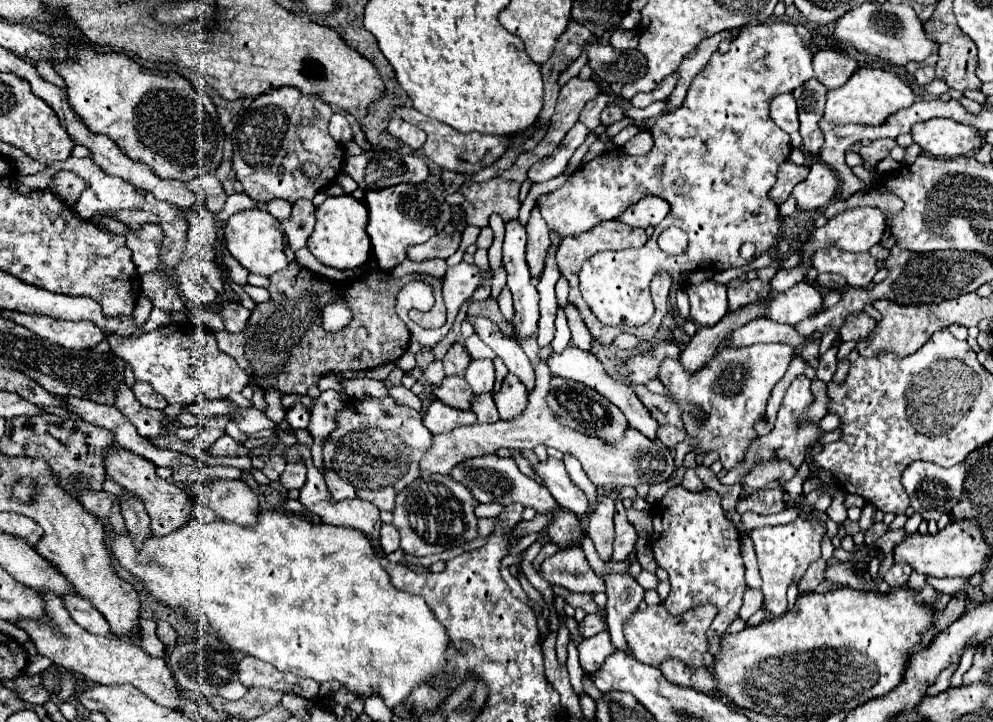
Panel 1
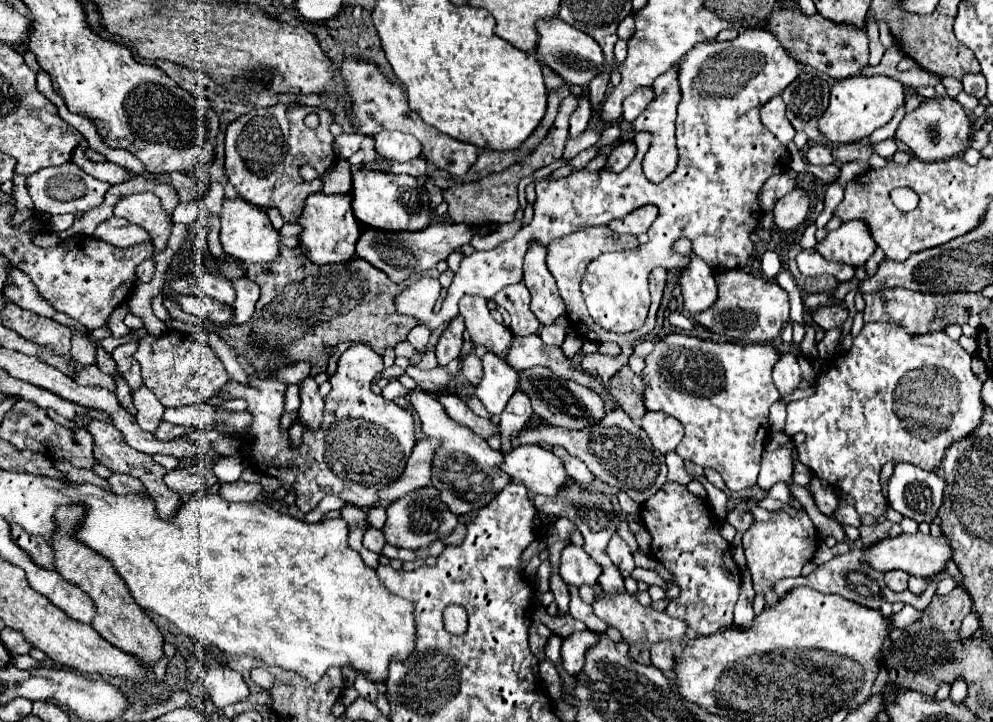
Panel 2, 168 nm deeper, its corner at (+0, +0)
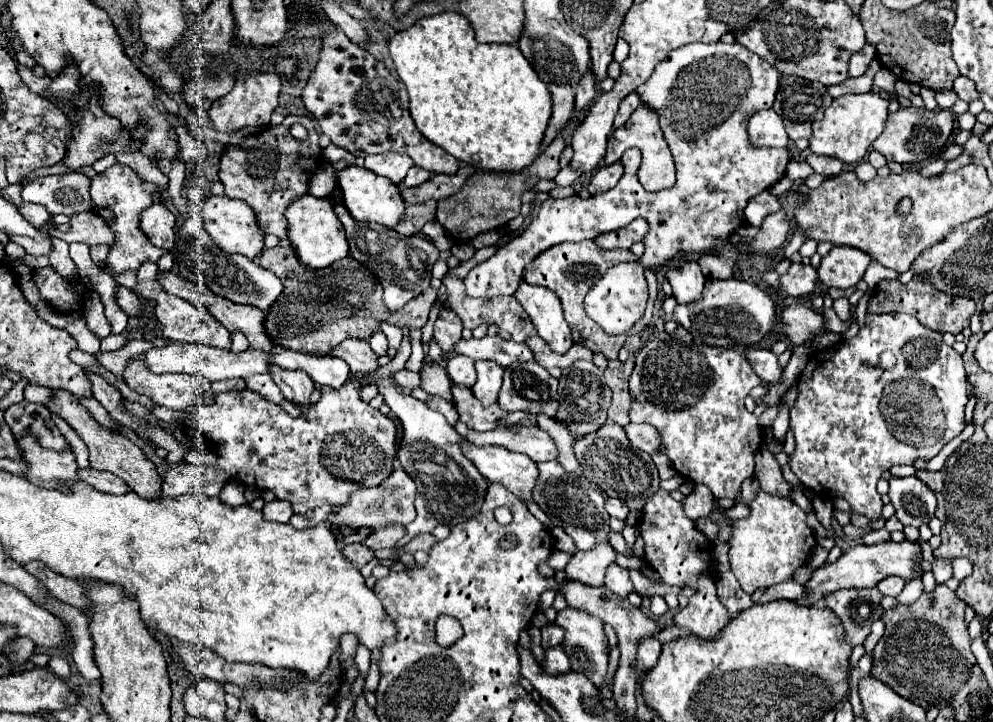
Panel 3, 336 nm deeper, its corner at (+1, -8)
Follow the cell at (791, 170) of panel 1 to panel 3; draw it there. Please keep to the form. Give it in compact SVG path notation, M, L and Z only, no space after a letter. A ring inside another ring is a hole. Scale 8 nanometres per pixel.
M764 190L764 192L760 192L758 196L754 196L754 198L748 202L748 206L744 208L744 218L746 218L748 226L758 228L768 214L774 214L774 212L778 212L778 210L780 210L778 198L772 196L768 190Z

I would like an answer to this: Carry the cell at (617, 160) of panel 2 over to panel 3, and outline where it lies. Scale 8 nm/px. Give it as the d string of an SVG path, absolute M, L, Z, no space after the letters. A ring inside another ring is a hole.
M616 162L612 166L604 166L600 168L588 182L588 192L594 196L594 194L600 194L600 192L606 192L610 188L614 188L618 184L622 176L622 164Z

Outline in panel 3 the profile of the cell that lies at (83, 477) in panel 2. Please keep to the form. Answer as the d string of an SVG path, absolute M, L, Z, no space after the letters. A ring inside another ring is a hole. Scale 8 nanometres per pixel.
M34 436L18 438L16 444L22 450L22 456L28 464L24 478L30 480L34 486L42 488L60 488L66 480L78 480L78 464L72 450L54 452L46 450L34 440Z

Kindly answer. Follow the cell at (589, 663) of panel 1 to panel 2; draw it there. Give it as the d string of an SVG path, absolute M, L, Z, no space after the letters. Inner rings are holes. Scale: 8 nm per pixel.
M591 630L573 632L571 636L567 636L563 640L563 646L561 646L563 668L569 674L579 674L583 670L587 648L591 648L591 644L595 644L595 640L599 640L599 634L591 632Z

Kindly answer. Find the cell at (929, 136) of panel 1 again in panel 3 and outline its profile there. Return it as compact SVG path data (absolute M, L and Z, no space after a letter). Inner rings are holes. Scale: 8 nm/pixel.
M900 108L898 112L890 114L886 120L884 132L872 142L872 148L878 150L886 160L894 160L898 164L912 164L912 162L922 162L928 160L930 156L942 152L946 146L950 134L954 130L954 118L948 110L936 108L936 110L926 110L926 108Z

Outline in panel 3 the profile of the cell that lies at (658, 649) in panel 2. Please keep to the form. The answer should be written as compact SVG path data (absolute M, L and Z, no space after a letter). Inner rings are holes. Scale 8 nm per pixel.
M646 638L642 640L642 644L638 644L638 658L644 662L646 668L652 668L660 658L660 650L662 644L656 638Z

